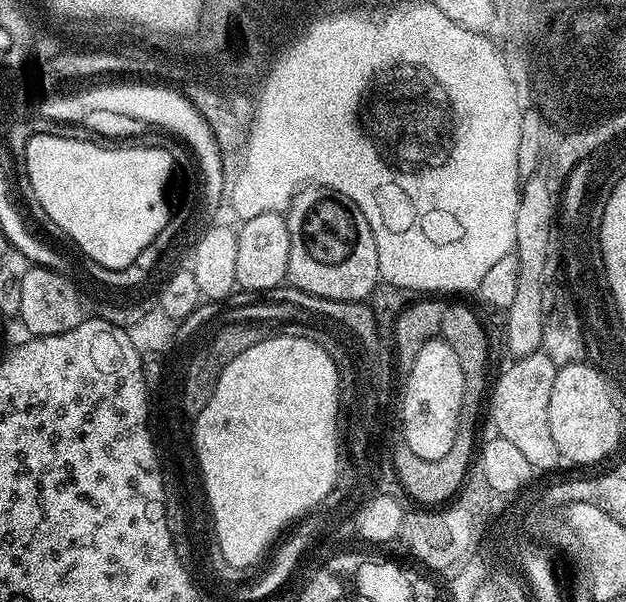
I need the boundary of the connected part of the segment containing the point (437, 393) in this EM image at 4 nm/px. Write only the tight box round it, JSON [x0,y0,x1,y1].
[401,339,465,459]

